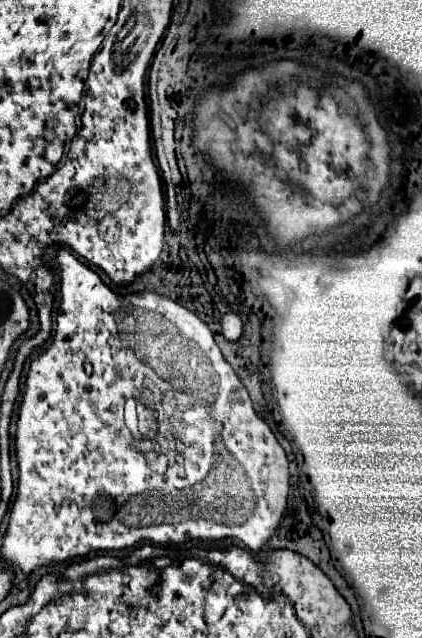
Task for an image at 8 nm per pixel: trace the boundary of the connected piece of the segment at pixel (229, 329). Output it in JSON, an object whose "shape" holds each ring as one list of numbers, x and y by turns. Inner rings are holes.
{"shape":[[227,312,227,314,223,316,221,324,223,324,223,330,221,330,221,332,223,332,223,336,225,336,227,340,239,340,239,336,241,336,241,332,243,332,243,322,241,322,239,314]]}

